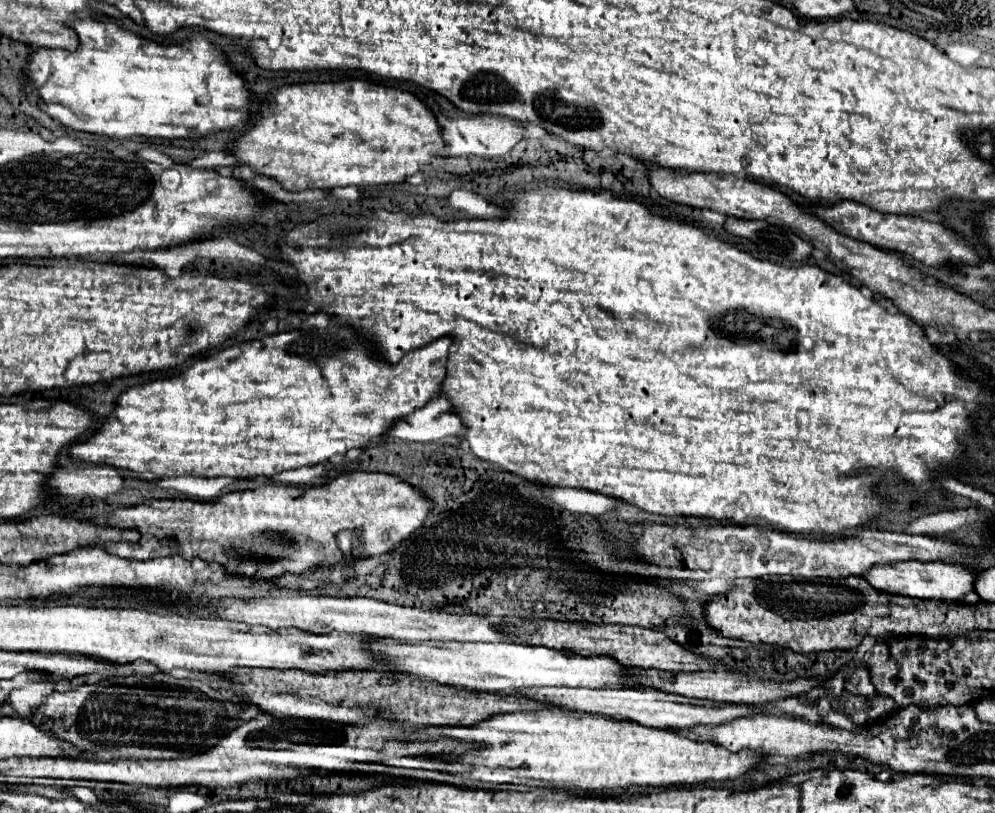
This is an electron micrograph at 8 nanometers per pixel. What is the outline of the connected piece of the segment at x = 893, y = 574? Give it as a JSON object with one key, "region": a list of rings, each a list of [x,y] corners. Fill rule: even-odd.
{"region":[[[909,560],[909,562],[895,562],[895,564],[875,564],[871,570],[863,572],[863,578],[879,592],[891,592],[891,594],[923,598],[923,600],[955,602],[965,598],[969,592],[973,592],[973,580],[977,578],[977,574],[945,562],[925,564],[925,562]]]}

